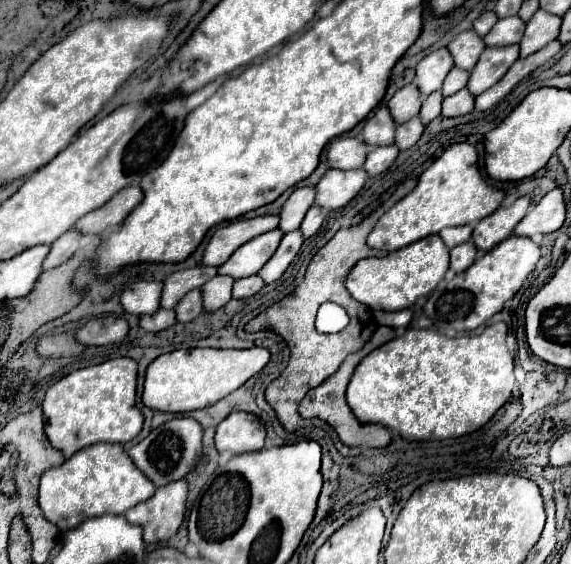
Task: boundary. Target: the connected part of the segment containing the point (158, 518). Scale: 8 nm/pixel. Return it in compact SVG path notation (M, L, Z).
M180 479L178 483L158 487L148 501L128 509L124 517L128 519L128 523L136 523L144 529L146 543L168 541L176 535L178 527L184 521L186 497L188 483L186 479Z

